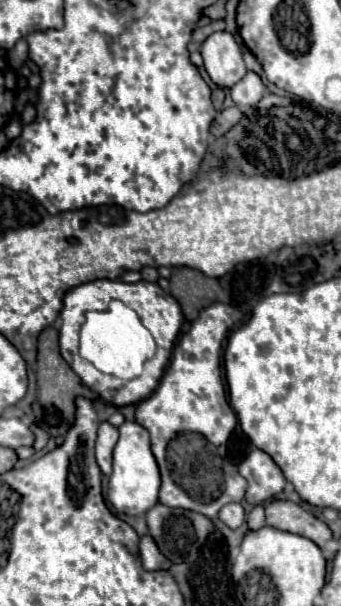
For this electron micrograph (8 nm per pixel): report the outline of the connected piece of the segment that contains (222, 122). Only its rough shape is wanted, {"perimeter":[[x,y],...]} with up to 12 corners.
{"perimeter":[[225,108],[211,124],[211,134],[221,136],[241,120],[241,112]]}

